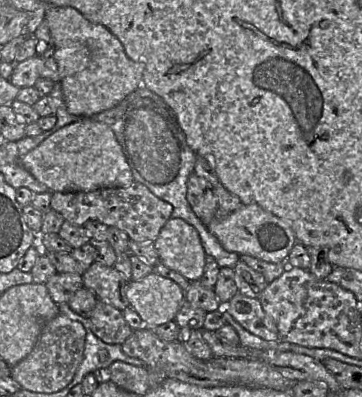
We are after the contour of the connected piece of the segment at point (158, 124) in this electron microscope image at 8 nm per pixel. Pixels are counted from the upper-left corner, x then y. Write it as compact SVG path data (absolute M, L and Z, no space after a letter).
M142 85L117 106L93 115L90 119L105 123L113 130L131 168L134 181L145 185L155 196L170 203L173 207L172 218L181 218L195 228L206 255L214 258L220 268L233 268L240 255L222 247L187 201L187 181L194 172L197 155L188 146L171 106Z

